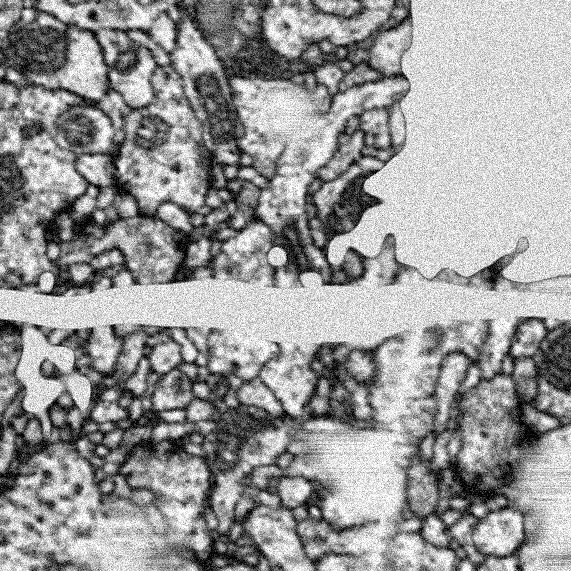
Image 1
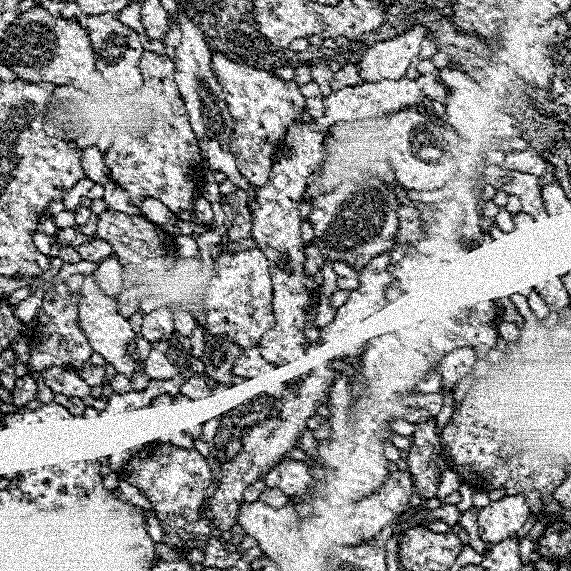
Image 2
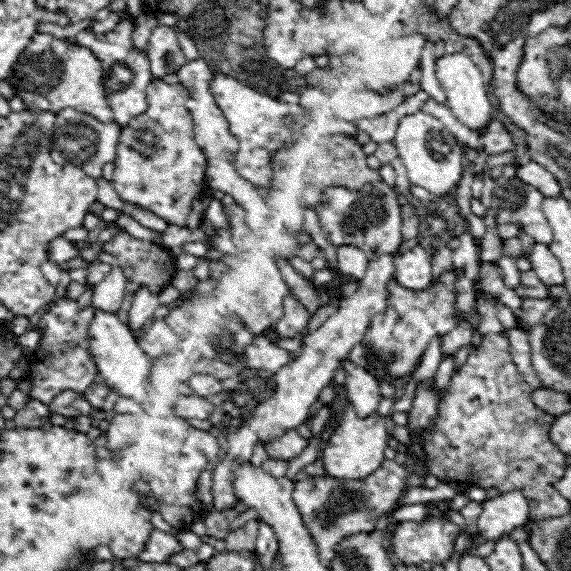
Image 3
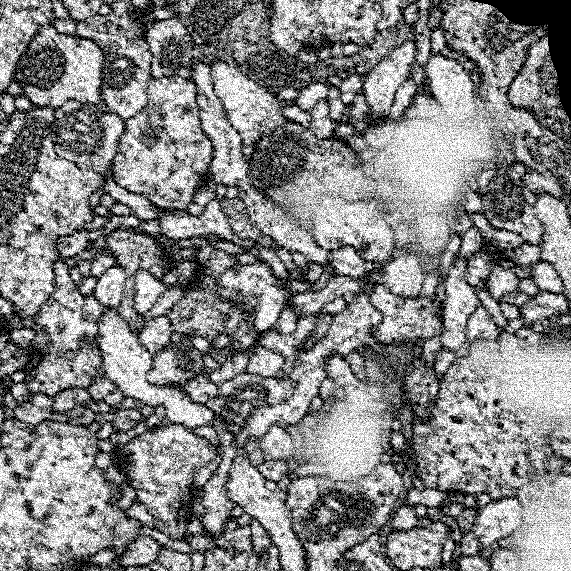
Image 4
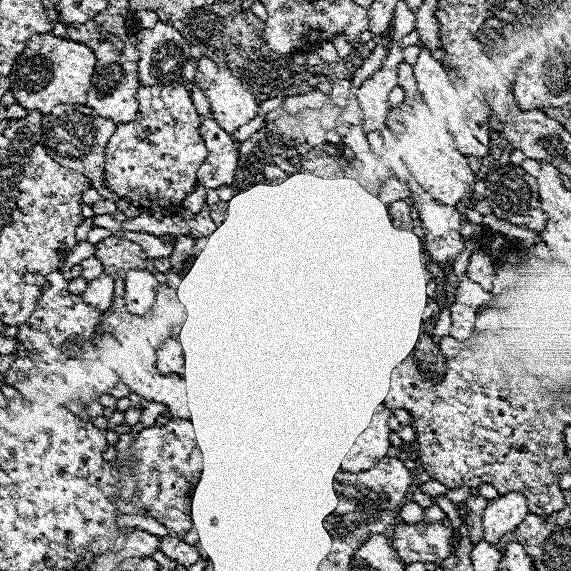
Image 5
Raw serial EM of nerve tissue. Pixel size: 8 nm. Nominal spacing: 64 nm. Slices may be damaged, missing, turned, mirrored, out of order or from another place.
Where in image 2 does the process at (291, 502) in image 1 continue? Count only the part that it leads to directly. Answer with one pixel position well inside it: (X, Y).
(295, 480)

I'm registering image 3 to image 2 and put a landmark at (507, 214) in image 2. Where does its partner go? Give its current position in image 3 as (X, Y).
(517, 237)

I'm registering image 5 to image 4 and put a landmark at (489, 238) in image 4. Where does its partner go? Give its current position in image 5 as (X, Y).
(497, 233)

